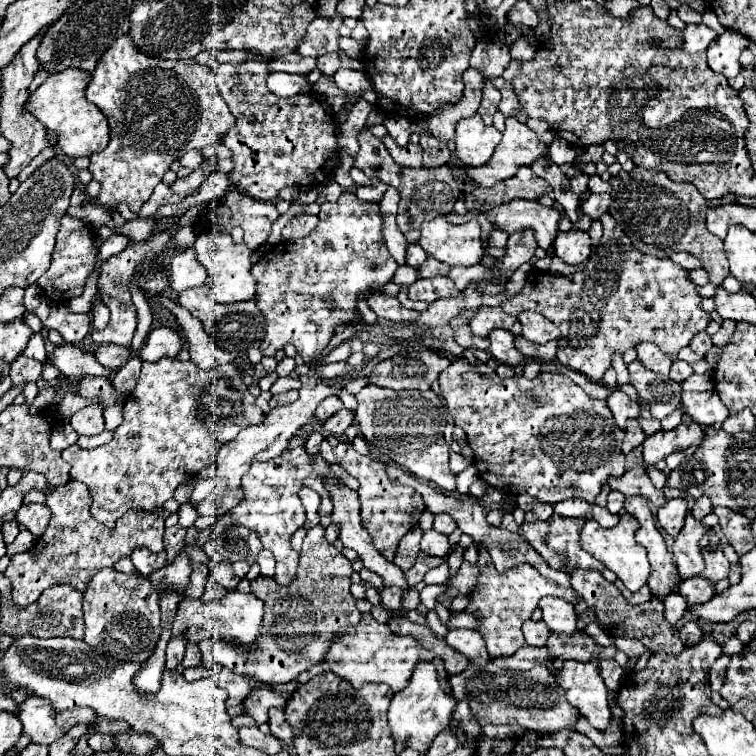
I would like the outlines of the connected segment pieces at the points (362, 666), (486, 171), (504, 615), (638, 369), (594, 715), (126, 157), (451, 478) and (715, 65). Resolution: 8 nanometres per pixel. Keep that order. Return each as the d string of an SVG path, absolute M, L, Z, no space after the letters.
M365 613L355 627L347 627L339 631L339 639L331 641L331 647L325 655L325 663L329 663L329 669L339 675L339 679L349 681L353 687L363 687L363 683L387 683L395 693L407 687L415 663L419 659L427 659L439 667L439 675L443 675L443 689L451 695L447 683L449 677L443 669L443 663L437 655L427 651L419 641L413 637L401 637L389 631L389 625L381 625L373 619L371 613Z
M507 117L507 129L501 143L497 145L493 159L481 167L467 167L465 177L479 187L491 187L497 181L509 179L517 173L517 167L531 165L535 159L545 155L547 145L515 117Z
M481 549L477 563L481 567L481 575L479 575L477 587L471 593L469 611L481 617L479 633L483 635L483 639L487 643L487 651L493 659L495 657L509 657L509 655L517 653L519 647L525 645L521 625L531 617L531 613L535 611L541 597L555 595L555 597L561 597L561 599L571 601L571 603L581 601L581 595L575 589L559 587L555 581L545 579L535 567L531 567L527 563L515 567L515 571L507 571L507 575L499 575L495 571L495 567L491 567L491 559L483 549Z
M641 361L629 363L629 381L637 389L641 401L649 403L651 415L655 419L661 421L679 407L681 385L671 381L669 377L645 369Z
M567 661L557 671L557 683L565 689L567 701L599 731L607 729L611 709L607 703L607 687L599 675L599 667L579 661Z
M129 35L119 37L117 43L113 43L103 53L103 59L99 59L99 67L91 73L91 83L87 85L87 101L105 113L111 127L111 143L105 151L91 155L89 165L93 179L101 183L97 201L105 207L127 203L133 213L137 213L151 197L153 189L157 183L161 183L173 161L181 159L183 153L191 149L203 149L211 143L221 143L235 123L235 117L231 115L215 85L215 73L207 65L199 65L193 59L163 61L147 57L141 51L135 51Z
M369 383L357 393L357 401L357 425L371 447L383 457L393 457L393 463L405 467L415 477L431 481L443 491L455 491L455 475L449 469L449 445L443 437L447 409L433 389L393 391Z
M725 31L707 49L709 67L715 73L725 75L727 79L739 75L739 71L741 71L739 55L747 45L749 45L749 39L745 35L739 35L735 31Z

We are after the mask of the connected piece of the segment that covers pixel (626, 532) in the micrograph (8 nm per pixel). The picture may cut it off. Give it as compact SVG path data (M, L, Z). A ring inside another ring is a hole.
M629 513L621 515L619 523L613 529L603 529L597 521L589 519L583 529L581 529L581 545L587 553L595 555L595 559L599 559L607 569L611 569L627 589L641 589L649 575L651 575L651 565L647 561L647 551L643 545L639 545L635 541L635 531L637 531L639 523L635 517L631 517Z

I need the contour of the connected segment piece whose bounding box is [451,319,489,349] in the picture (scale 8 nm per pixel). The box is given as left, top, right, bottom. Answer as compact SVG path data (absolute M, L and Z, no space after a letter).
M453 319L451 321L451 327L455 331L455 341L463 347L463 349L469 349L469 347L475 347L475 349L487 349L489 347L489 339L485 337L475 337L467 325L467 319Z

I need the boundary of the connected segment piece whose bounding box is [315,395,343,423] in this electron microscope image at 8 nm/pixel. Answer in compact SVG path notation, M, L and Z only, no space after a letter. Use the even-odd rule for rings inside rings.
M331 395L331 397L327 397L327 399L317 407L317 411L315 411L315 419L321 421L321 423L325 423L331 415L335 415L335 413L341 411L341 409L343 409L341 399L339 399L337 395Z

